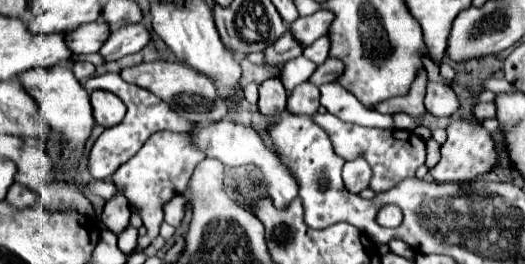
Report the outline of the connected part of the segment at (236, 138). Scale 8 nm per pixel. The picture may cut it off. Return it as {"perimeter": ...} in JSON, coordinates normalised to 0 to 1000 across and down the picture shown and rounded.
{"perimeter":[[[427,443],[419,458],[404,458],[404,466],[385,473],[377,489],[377,504],[370,511],[370,527],[373,527],[377,557],[385,557],[392,595],[411,595],[427,625],[438,625],[438,633],[457,633],[457,625],[491,633],[499,648],[499,670],[510,701],[510,731],[514,731],[526,784],[549,784],[560,761],[560,746],[568,739],[568,701],[564,701],[560,670],[552,663],[552,648],[537,625],[537,610],[514,564],[514,549],[503,534],[503,519],[491,511],[480,481],[465,481],[461,466],[450,466],[438,443]]]}

